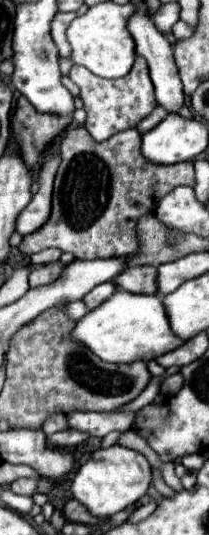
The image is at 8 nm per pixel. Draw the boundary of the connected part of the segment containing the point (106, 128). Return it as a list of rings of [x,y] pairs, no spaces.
[[[137,56],[131,72],[123,78],[117,78],[117,80],[99,78],[83,66],[73,66],[71,72],[69,72],[69,78],[81,88],[81,98],[85,102],[85,112],[87,112],[85,128],[95,140],[107,140],[121,130],[135,128],[157,106],[155,92],[153,92],[153,82],[151,82],[149,70],[147,70],[147,62],[141,56]]]

